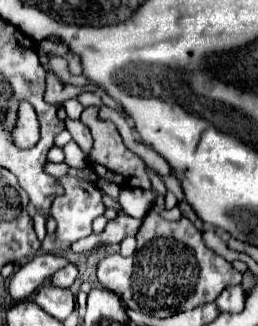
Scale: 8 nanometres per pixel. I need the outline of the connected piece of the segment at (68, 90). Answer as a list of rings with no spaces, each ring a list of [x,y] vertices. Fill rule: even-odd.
[[[47,73],[47,89],[45,89],[45,101],[53,107],[63,107],[63,103],[67,99],[77,97],[81,91],[73,85],[63,85],[59,83],[59,79],[51,73]]]

